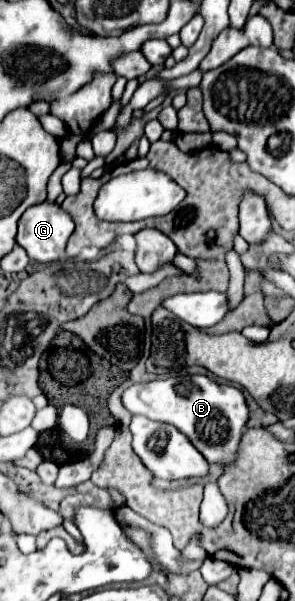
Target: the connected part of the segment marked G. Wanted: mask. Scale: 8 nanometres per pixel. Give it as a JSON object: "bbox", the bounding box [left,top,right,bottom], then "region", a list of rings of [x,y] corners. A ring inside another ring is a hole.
{"bbox":[16,202,74,262],"region":[[[50,202],[28,208],[18,222],[16,242],[36,262],[56,262],[64,256],[66,242],[74,232],[72,218]]]}

